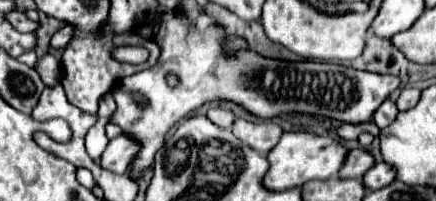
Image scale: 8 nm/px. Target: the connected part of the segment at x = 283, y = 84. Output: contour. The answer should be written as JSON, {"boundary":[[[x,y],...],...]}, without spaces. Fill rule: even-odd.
{"boundary":[[[170,19],[160,23],[156,43],[162,51],[158,63],[152,69],[140,71],[122,81],[122,91],[114,95],[116,111],[110,115],[110,123],[122,127],[124,135],[140,143],[140,151],[128,171],[128,177],[134,181],[152,167],[154,155],[164,145],[164,137],[170,127],[204,103],[230,101],[262,119],[274,119],[288,113],[310,113],[322,117],[326,115],[328,119],[344,123],[366,123],[372,119],[382,101],[400,87],[400,77],[356,71],[338,63],[284,61],[264,57],[250,49],[226,53],[226,29],[216,23],[210,23],[206,29],[198,29],[194,19]],[[166,73],[176,73],[182,83],[176,89],[170,89],[166,85]],[[134,91],[148,99],[144,109],[140,109],[132,99]]]}

